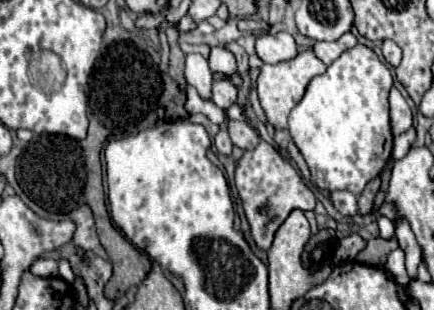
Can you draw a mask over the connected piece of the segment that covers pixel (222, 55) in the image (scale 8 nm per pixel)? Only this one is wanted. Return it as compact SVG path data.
M213 46L211 48L211 56L209 56L209 62L213 64L213 72L221 72L221 74L235 74L237 70L237 62L235 62L235 56L225 50L223 46Z

